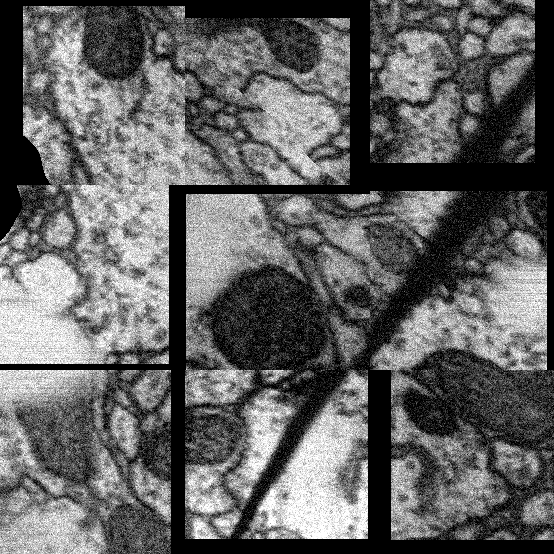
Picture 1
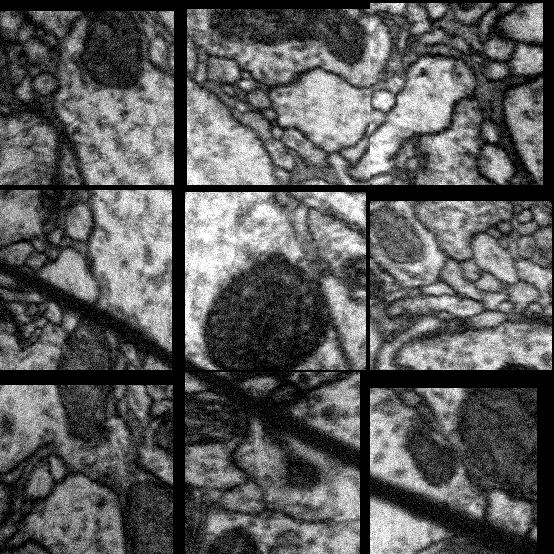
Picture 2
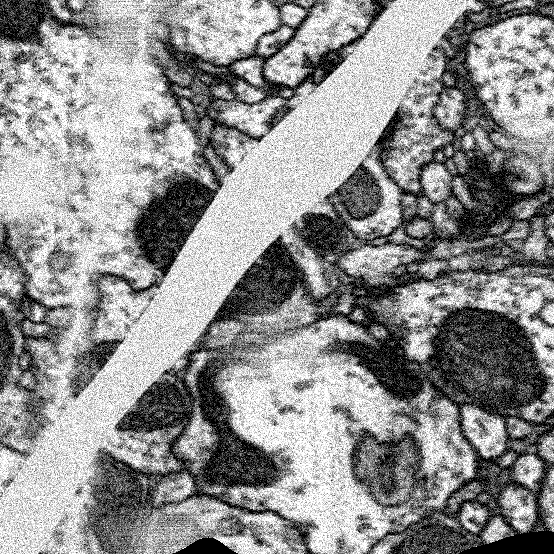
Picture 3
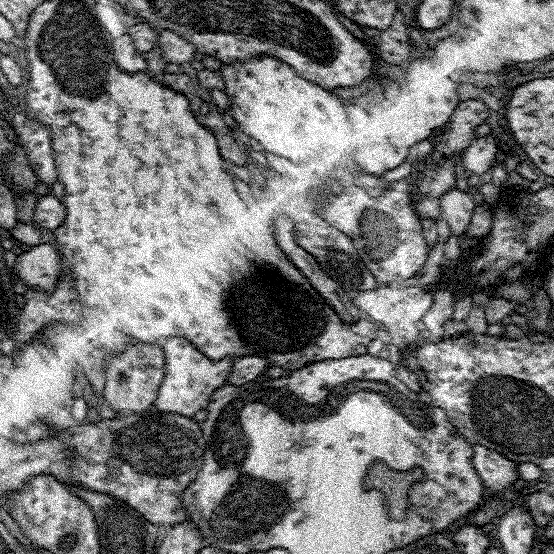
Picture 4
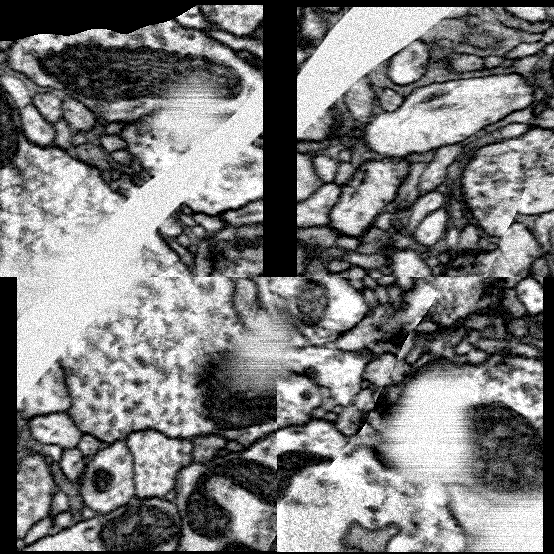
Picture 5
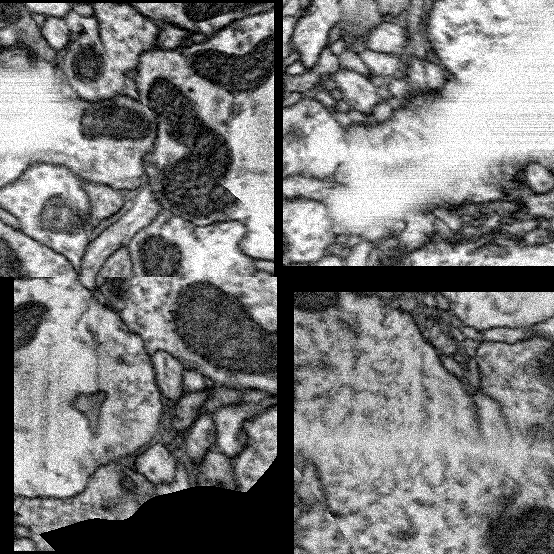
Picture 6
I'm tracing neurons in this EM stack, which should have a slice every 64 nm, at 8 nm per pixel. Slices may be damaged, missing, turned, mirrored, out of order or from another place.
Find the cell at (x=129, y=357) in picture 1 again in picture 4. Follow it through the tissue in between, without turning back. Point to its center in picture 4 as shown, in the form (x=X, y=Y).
(x=113, y=338)

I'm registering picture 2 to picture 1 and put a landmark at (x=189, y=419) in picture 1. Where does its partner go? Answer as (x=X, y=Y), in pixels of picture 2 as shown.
(x=195, y=402)

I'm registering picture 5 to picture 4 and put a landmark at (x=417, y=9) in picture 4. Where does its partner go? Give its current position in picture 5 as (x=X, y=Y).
(x=387, y=67)

